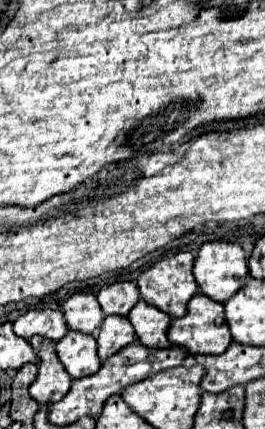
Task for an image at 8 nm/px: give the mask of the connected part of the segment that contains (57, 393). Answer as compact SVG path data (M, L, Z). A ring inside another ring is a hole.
M33 337L29 339L29 343L41 359L37 379L29 387L29 395L39 405L53 405L67 395L71 387L71 377L63 371L63 365L59 365L59 359L55 355L55 343L43 337Z

